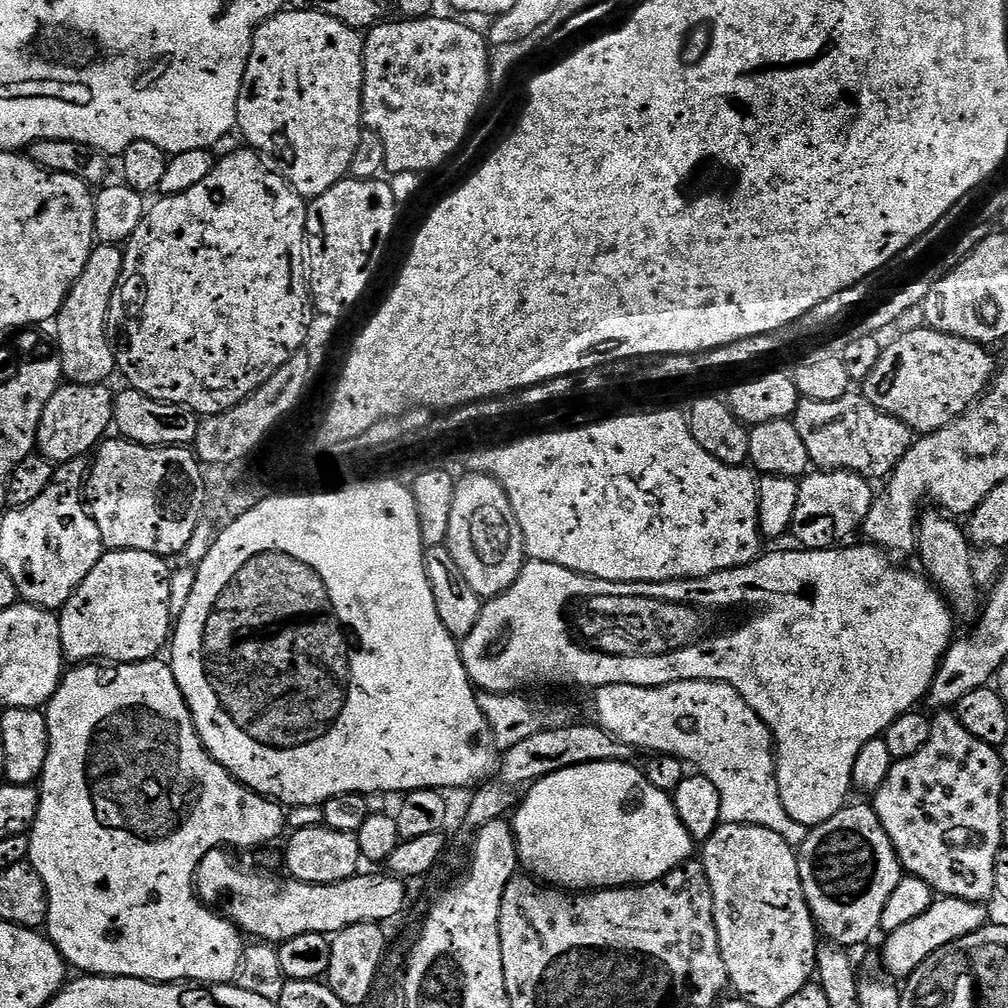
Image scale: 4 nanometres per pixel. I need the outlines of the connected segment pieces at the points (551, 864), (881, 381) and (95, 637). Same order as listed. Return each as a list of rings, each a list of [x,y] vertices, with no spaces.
[[[611,760],[610,762],[596,762],[594,764],[583,764],[566,768],[562,773],[564,781],[560,784],[560,796],[564,800],[528,800],[515,809],[514,831],[516,834],[516,851],[521,865],[524,864],[529,873],[535,879],[545,885],[567,890],[573,894],[587,894],[593,890],[603,890],[605,888],[630,888],[641,884],[652,884],[662,877],[670,875],[674,869],[687,865],[692,856],[694,841],[692,835],[682,826],[682,818],[678,818],[678,810],[672,805],[672,796],[669,793],[658,790],[656,786],[650,786],[647,775],[643,771],[633,767],[630,762],[621,760]]]
[[[927,326],[895,338],[897,340],[889,348],[887,345],[881,351],[878,366],[874,366],[870,378],[862,385],[862,395],[879,412],[898,418],[916,434],[936,432],[939,428],[954,423],[984,395],[998,371],[998,360],[988,353],[991,351],[972,340],[958,340],[955,336],[946,336]]]
[[[108,550],[104,557],[90,570],[90,574],[78,586],[78,590],[73,592],[63,608],[59,609],[58,619],[60,621],[60,641],[64,651],[65,661],[68,662],[115,662],[116,664],[137,664],[139,660],[150,660],[161,655],[160,651],[165,651],[170,637],[174,631],[174,612],[168,607],[172,604],[172,572],[168,569],[169,561],[163,556],[146,554],[142,550]]]

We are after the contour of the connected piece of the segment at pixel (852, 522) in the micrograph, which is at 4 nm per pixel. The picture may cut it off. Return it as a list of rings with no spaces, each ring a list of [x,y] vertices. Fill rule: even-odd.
[[[816,470],[805,475],[799,485],[798,506],[794,509],[790,536],[800,543],[797,545],[801,549],[835,548],[851,541],[851,536],[855,532],[857,535],[863,529],[864,520],[868,517],[874,499],[873,485],[863,476],[853,472]]]

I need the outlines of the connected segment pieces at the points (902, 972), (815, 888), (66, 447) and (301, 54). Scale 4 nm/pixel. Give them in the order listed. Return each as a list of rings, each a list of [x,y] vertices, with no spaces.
[[[940,898],[933,903],[930,910],[926,910],[924,916],[918,917],[914,922],[910,922],[898,930],[887,933],[885,940],[888,941],[884,944],[884,968],[889,972],[887,975],[907,978],[914,970],[918,970],[918,966],[922,966],[922,962],[926,962],[926,958],[930,958],[938,950],[985,927],[989,923],[990,917],[984,908],[987,907],[980,902]]]
[[[854,804],[845,806],[837,816],[830,818],[820,827],[811,829],[798,848],[804,897],[808,899],[808,909],[812,911],[816,927],[825,941],[845,950],[853,950],[852,948],[866,943],[872,935],[880,932],[882,912],[886,910],[888,899],[894,894],[894,890],[898,890],[902,879],[900,859],[875,807],[868,805],[867,808],[864,804]]]
[[[107,383],[61,384],[54,398],[50,398],[50,402],[46,404],[42,422],[38,426],[36,447],[39,455],[56,466],[87,457],[109,435],[114,424],[116,401],[113,389],[108,387]]]
[[[281,10],[276,15],[265,20],[254,34],[254,42],[250,50],[250,58],[246,66],[246,74],[242,82],[242,90],[238,94],[238,110],[236,111],[236,128],[245,136],[247,147],[257,151],[265,161],[274,165],[275,171],[284,177],[291,188],[299,196],[315,198],[326,194],[330,186],[349,175],[354,158],[354,150],[358,146],[358,138],[362,131],[362,117],[360,115],[360,95],[364,89],[364,42],[361,33],[355,28],[338,22],[338,18],[330,18],[321,12],[297,12],[295,10]]]

